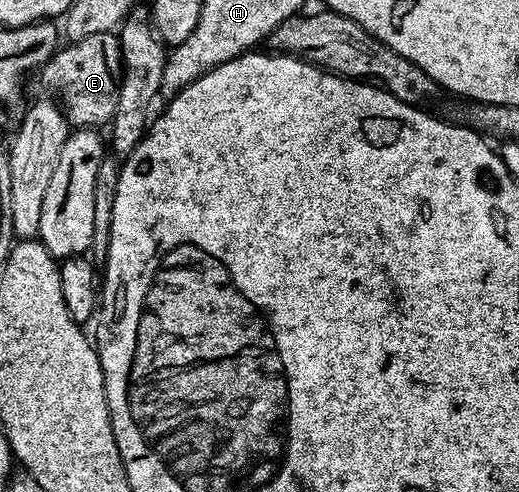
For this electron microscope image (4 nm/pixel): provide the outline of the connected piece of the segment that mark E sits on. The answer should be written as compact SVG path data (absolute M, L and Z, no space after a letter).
M114 33L87 36L85 40L64 45L56 50L53 57L43 67L43 82L51 90L59 93L63 101L62 113L67 115L68 123L75 128L103 128L110 123L117 108L119 82L123 78L123 53L119 47L119 39Z

